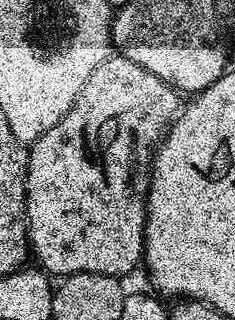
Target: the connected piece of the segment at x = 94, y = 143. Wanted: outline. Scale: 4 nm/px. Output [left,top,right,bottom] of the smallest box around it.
[27,53,181,277]

